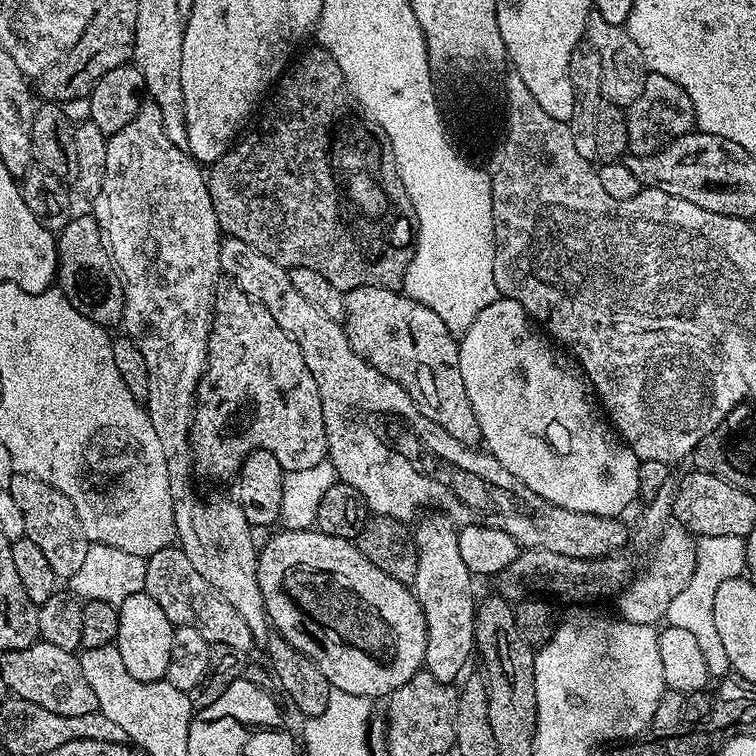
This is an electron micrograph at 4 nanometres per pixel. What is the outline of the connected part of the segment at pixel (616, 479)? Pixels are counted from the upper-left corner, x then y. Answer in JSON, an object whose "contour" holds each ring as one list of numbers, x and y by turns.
{"contour":[[503,298,493,299,492,304,486,306,486,310,482,310,482,314,478,314,478,318,472,324,469,324,467,331,459,337,458,343,460,346,462,382,466,382,466,394,470,398,470,406,474,406,474,418,478,418,480,439,483,447,492,453,492,457,498,462,502,462,502,466,506,466,506,470,510,470,510,474,514,474,514,478,518,478,523,484,530,486,530,490,534,490,534,494,546,498,546,502,550,502,554,506,562,506,566,510,572,510,578,514,614,517,624,514,620,512,626,511,631,506,632,499,637,499,640,496,640,491,638,490,638,466,641,461,636,457,634,450,629,444,625,444,620,439,616,429,610,426,605,413,595,403,592,405,588,401,590,398,593,399,594,396,592,385,588,383,587,379,575,367,572,367,573,369,567,368,556,357,555,350,557,351,557,349,537,331,529,317,528,311,521,304,513,300]]}

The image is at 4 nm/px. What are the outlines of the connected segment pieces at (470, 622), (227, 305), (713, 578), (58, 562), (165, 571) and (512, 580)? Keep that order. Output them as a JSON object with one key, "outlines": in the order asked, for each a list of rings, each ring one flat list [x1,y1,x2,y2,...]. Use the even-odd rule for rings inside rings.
{"outlines":[[[440,514,428,515,432,516,426,517,414,528,418,558,414,591,426,618,424,668,434,674,438,682,452,684,465,675,464,667,467,666,468,659,474,656,478,595,472,589,472,571,468,569,466,562,462,562,462,554,458,550,458,531,452,521]],[[221,287,214,296,212,333,208,335,208,364,196,387,196,407,192,410,192,429,188,435,192,455,197,461,209,460,216,476,235,477,244,459,252,452,269,452,278,458,285,473,310,470,328,454,326,426,318,386,302,358,302,350,274,322,266,306,246,295,242,289]],[[701,536,696,540,696,565,682,594,670,602,666,620,671,627,687,630,694,634,702,658,706,658,706,670,709,677,723,678,729,675,726,650,718,638,718,629,714,627,714,594,727,580,737,579,745,571,744,541,742,536]],[[23,474,13,475,10,491,14,502,18,502,22,510,22,518,26,518,27,539,42,549,42,554,46,554,56,577,71,578,78,574,90,542,82,530,82,522,78,522,78,514,70,498,54,490,54,486]],[[169,546,158,550,154,555,147,557,147,562,144,591,162,606,163,613,172,625,198,630,198,634,202,634,202,638,206,638,209,645,225,644,242,654,248,654,254,647,252,631,250,626,246,626,242,614,238,614,234,606,226,603,204,581,202,574,194,570,190,558,186,558,180,547]],[[530,548,521,551,506,571,495,577,495,591,509,602,516,602,525,594,547,594,560,600,573,600,584,604,587,600,600,600,603,596,615,597,632,579,634,567,624,554,601,556,599,560,570,558,566,554,554,554,550,550]]]}

